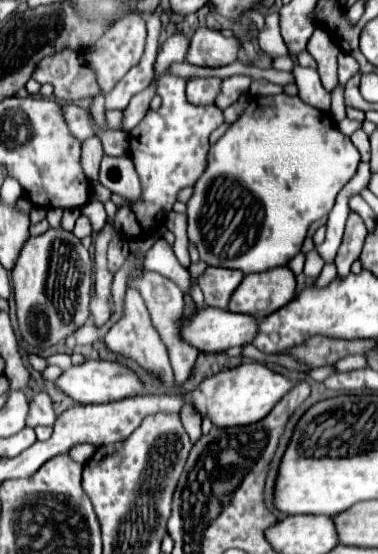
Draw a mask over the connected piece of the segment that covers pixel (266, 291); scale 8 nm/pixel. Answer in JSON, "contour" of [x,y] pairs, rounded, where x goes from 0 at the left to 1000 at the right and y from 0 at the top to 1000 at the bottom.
{"contour":[[[762,480],[667,495],[640,505],[608,542],[608,563],[672,567],[688,574],[757,552],[783,534],[783,502]]]}

